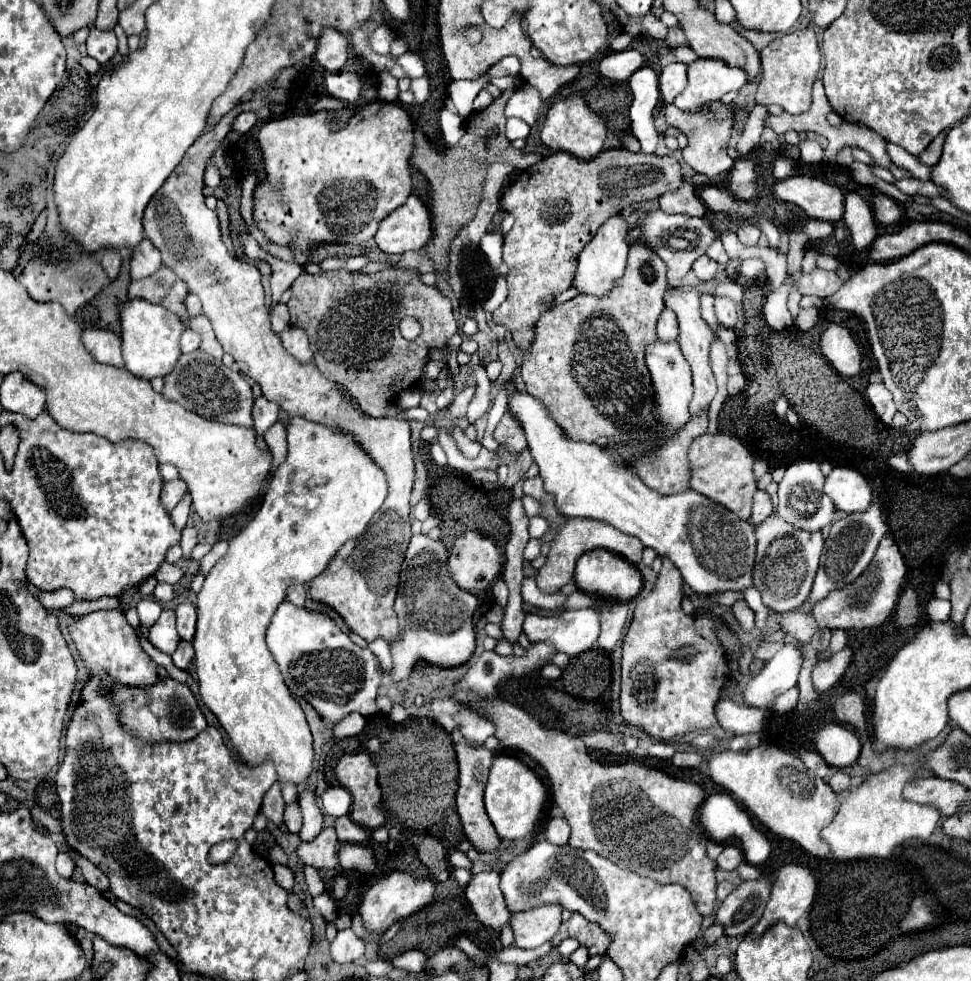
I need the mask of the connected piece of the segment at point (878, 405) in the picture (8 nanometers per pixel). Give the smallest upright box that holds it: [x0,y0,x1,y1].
[866,383,896,425]

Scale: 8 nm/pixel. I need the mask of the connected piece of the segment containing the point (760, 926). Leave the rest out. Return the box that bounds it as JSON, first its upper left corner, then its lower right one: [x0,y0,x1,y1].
[754,863,816,935]

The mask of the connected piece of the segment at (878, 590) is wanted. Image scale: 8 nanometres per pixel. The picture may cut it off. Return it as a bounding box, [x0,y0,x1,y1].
[812,535,906,629]

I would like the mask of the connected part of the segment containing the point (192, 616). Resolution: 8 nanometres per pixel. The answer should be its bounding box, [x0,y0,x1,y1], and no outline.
[176,603,196,641]

